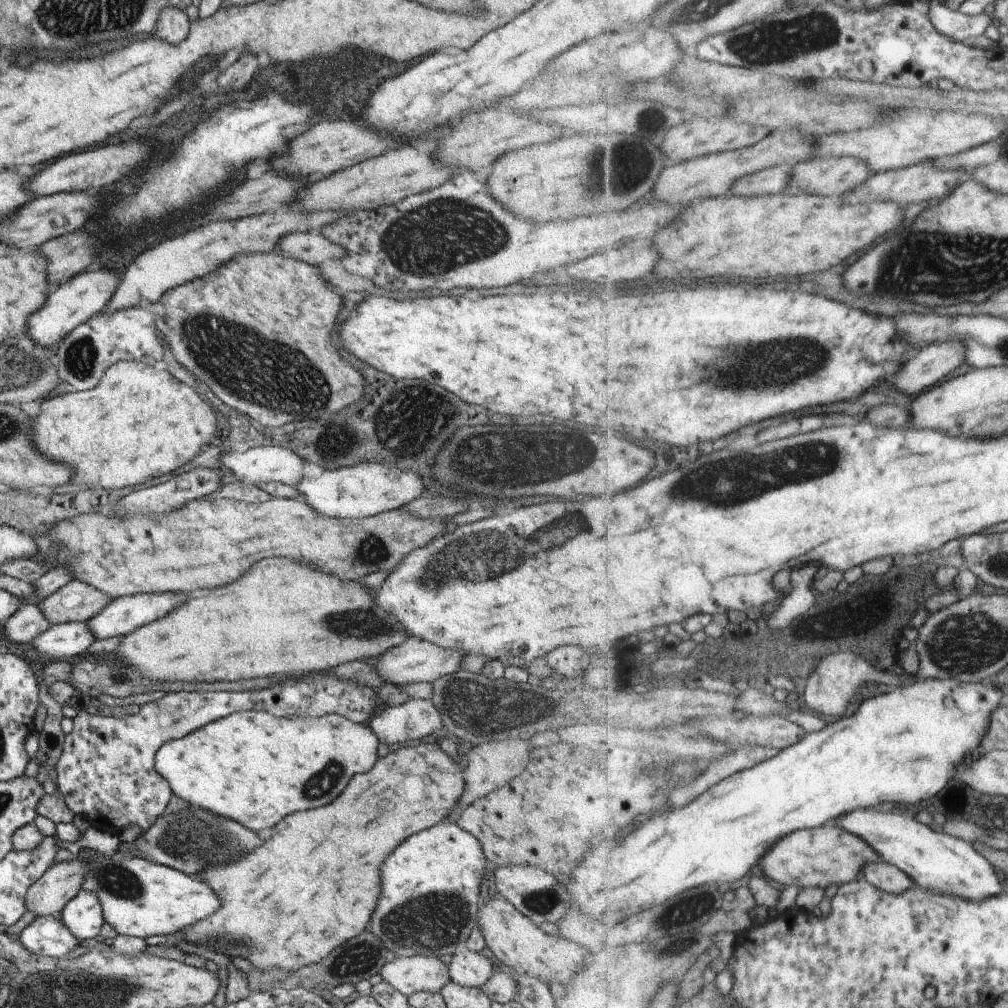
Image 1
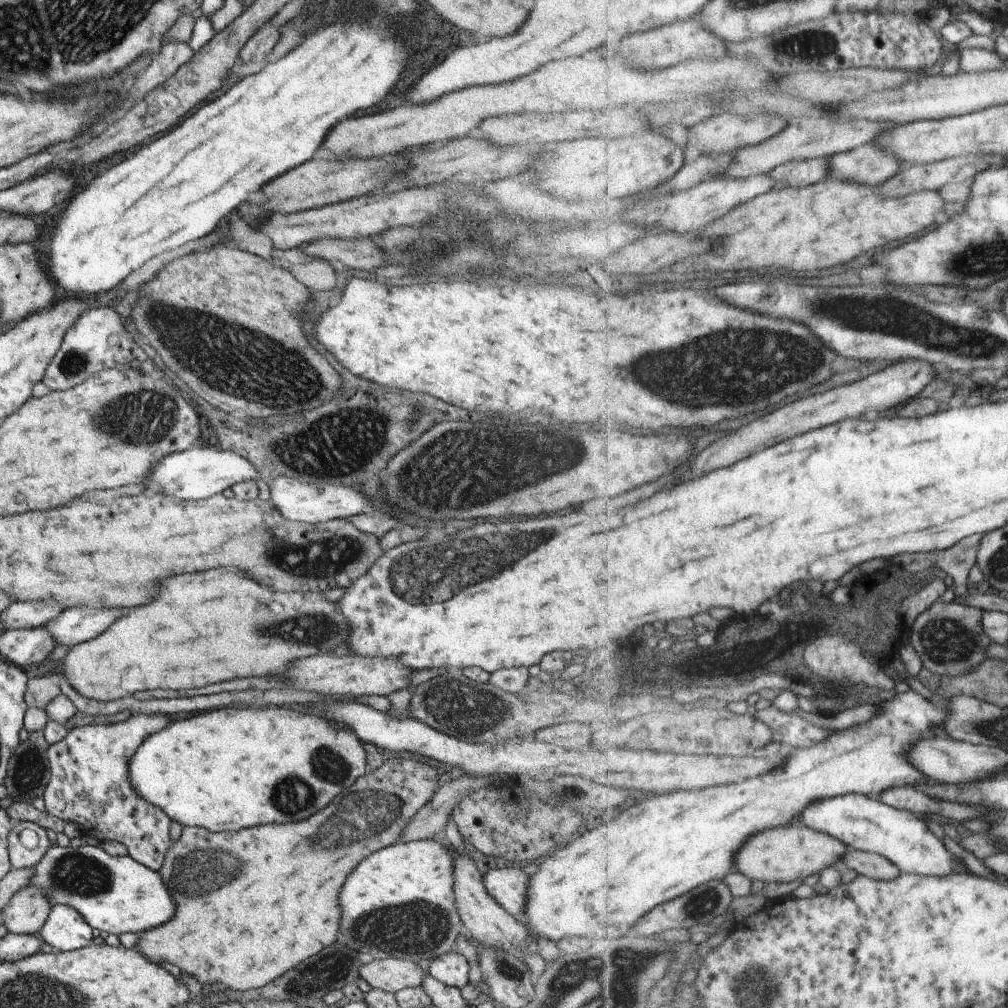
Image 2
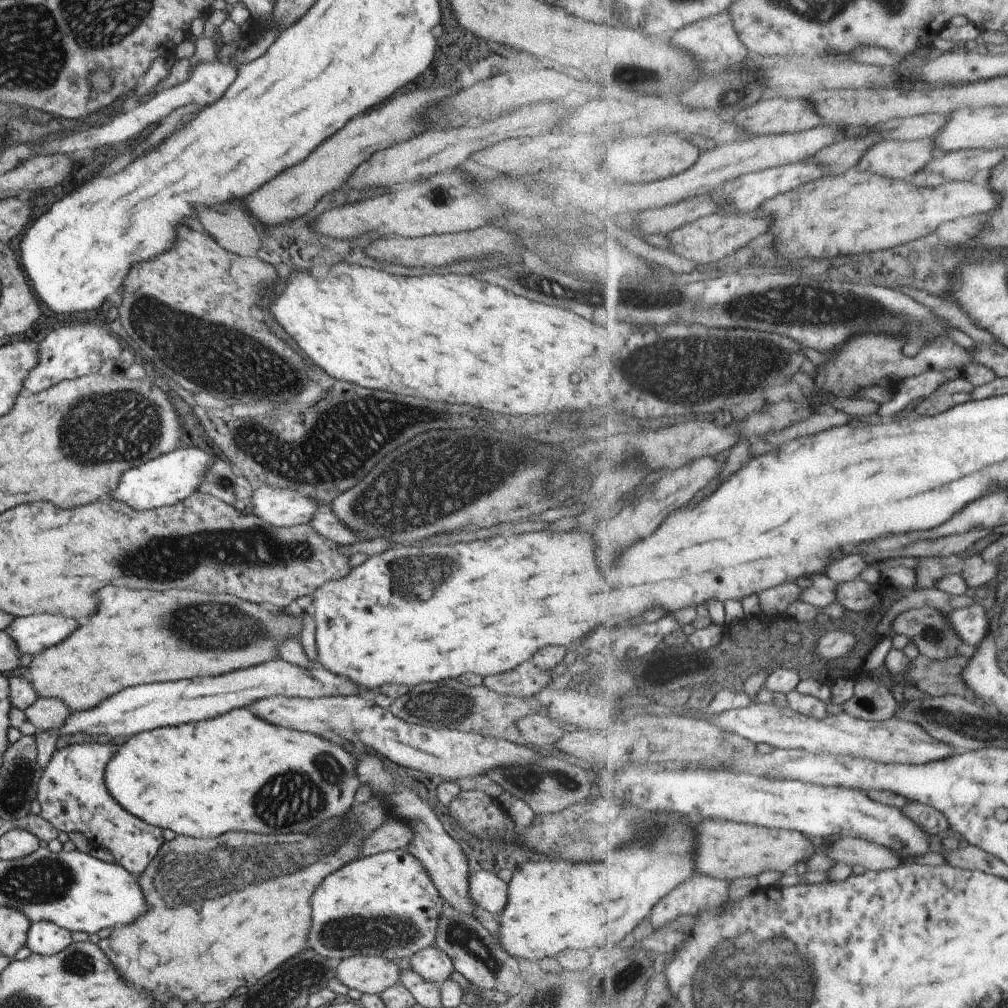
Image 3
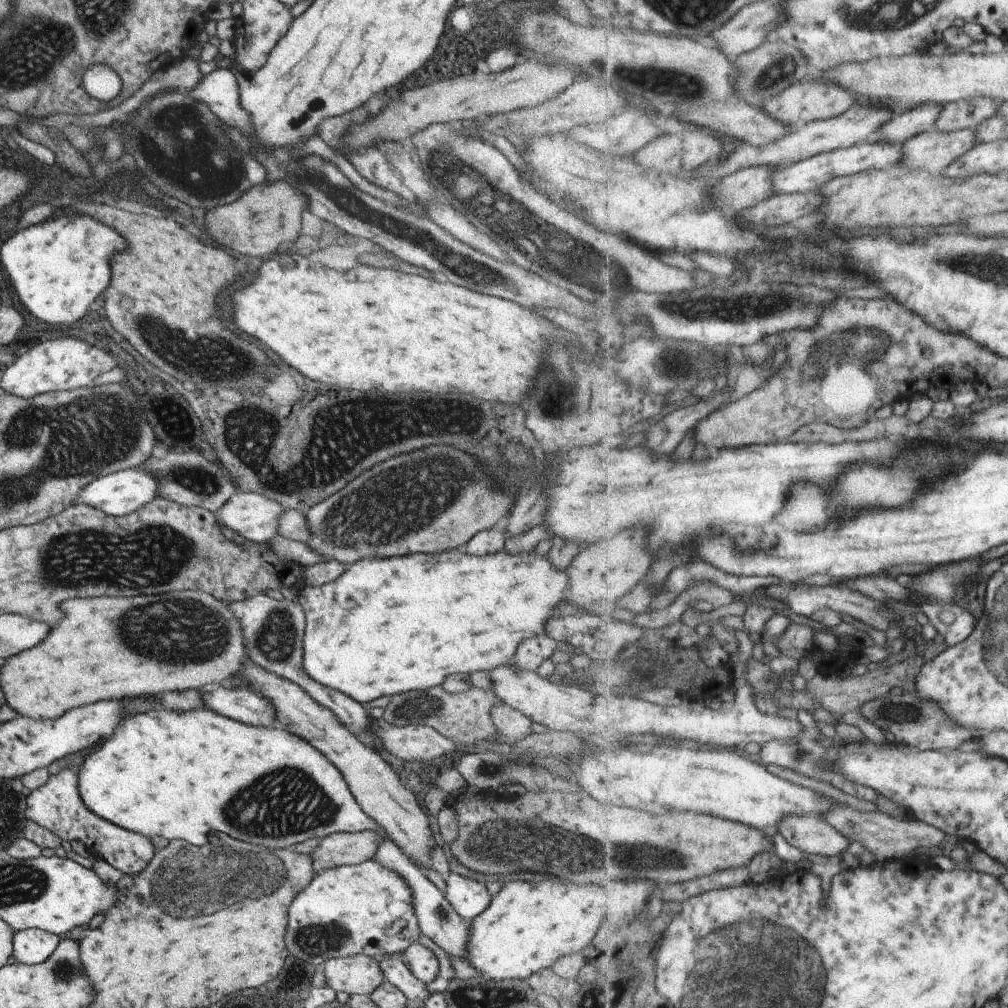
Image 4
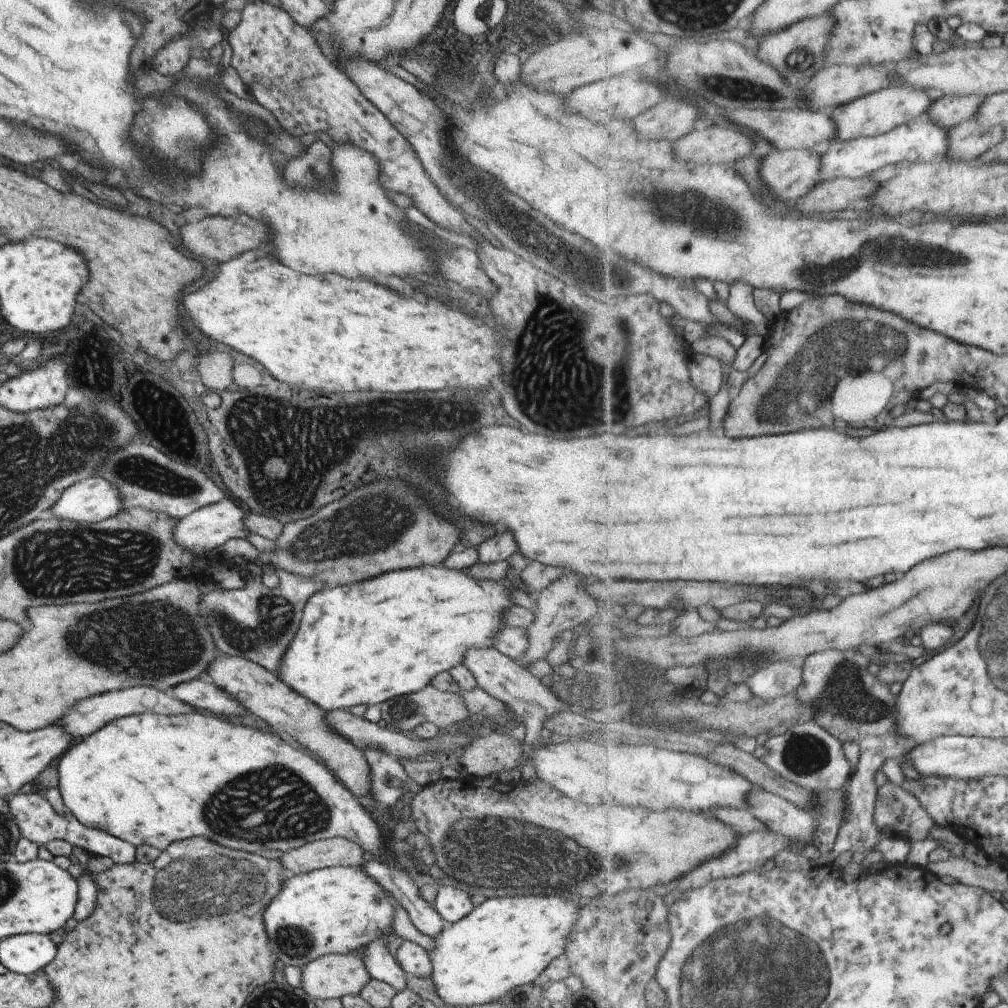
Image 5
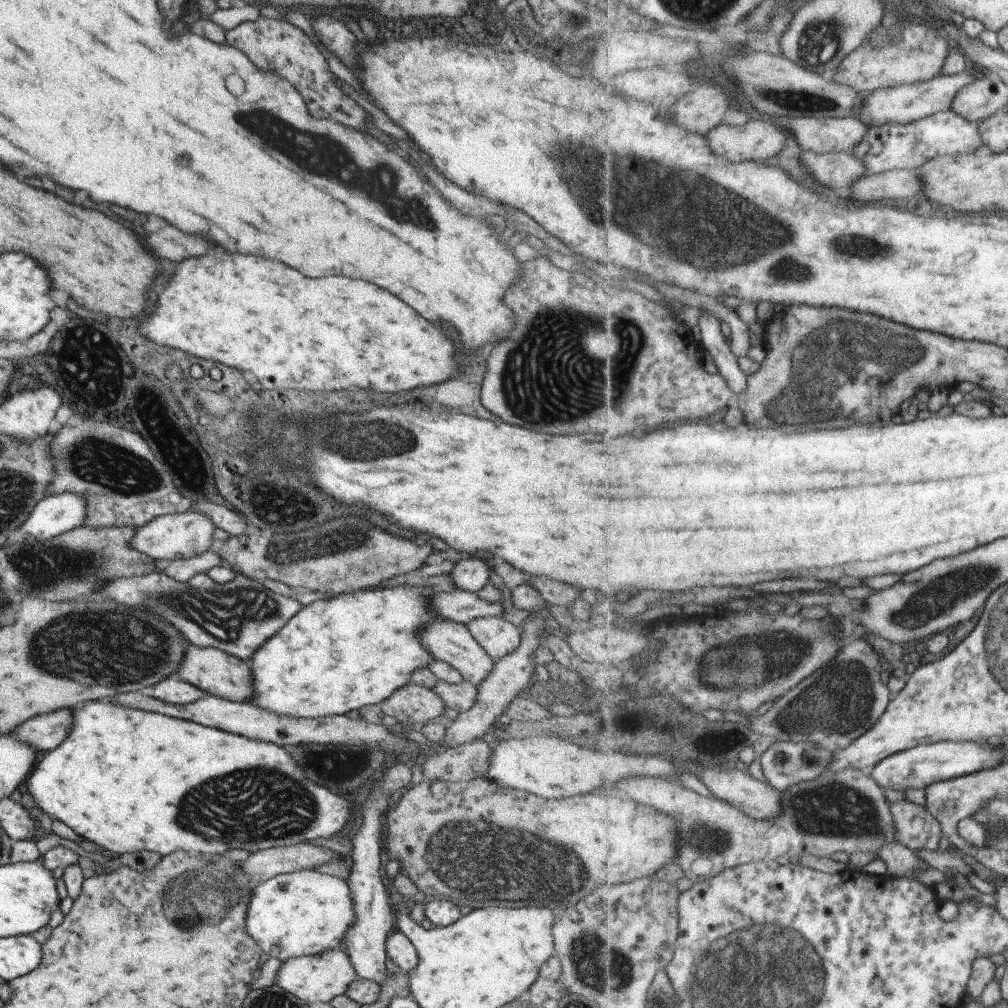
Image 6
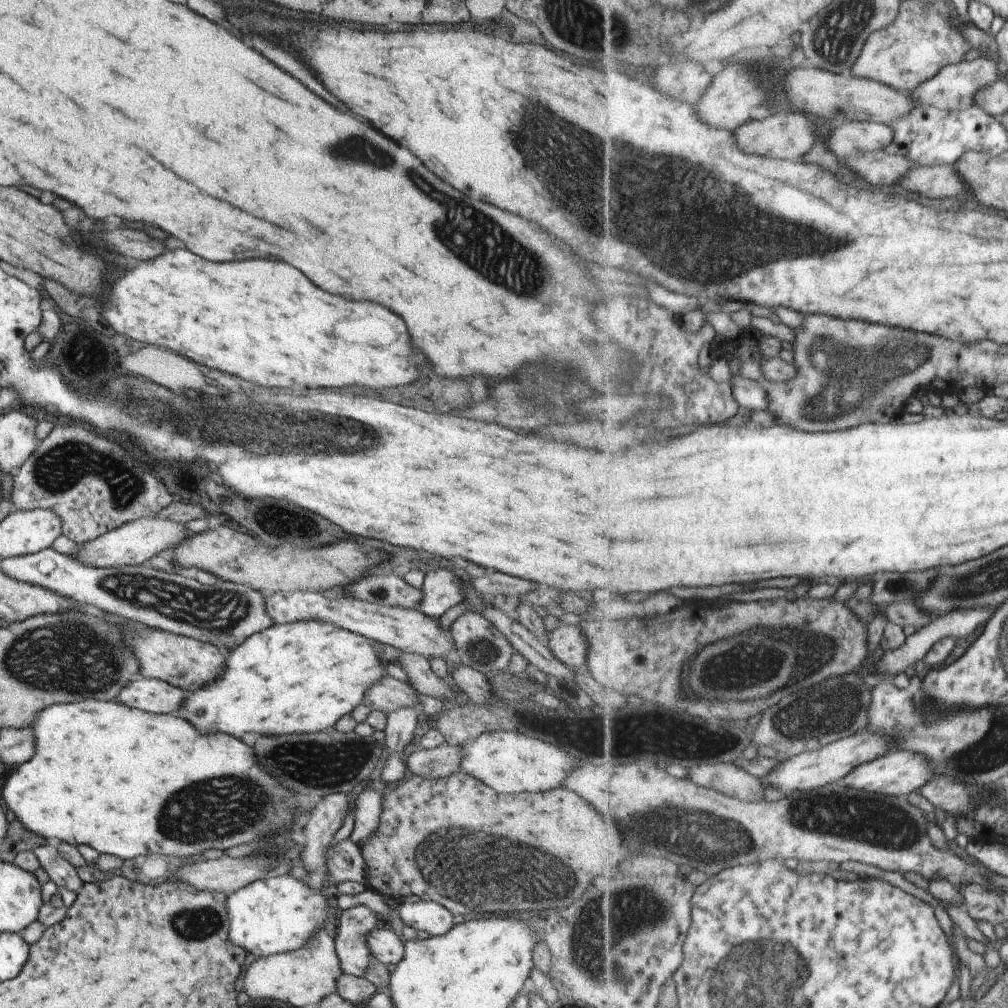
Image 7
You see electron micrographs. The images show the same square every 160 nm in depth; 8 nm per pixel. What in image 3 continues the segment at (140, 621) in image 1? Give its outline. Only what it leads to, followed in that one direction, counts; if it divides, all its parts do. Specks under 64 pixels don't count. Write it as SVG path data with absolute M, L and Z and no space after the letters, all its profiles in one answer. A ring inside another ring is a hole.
M57 613L15 617L5 628L21 654L37 654L64 641L78 627L74 618Z

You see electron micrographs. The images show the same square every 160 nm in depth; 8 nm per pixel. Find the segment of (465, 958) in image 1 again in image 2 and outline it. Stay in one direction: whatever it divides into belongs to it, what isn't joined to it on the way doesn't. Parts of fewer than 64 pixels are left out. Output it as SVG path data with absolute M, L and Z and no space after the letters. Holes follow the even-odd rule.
M451 950L435 957L429 964L427 974L440 983L459 989L467 982L469 965L467 965L467 960L462 954Z

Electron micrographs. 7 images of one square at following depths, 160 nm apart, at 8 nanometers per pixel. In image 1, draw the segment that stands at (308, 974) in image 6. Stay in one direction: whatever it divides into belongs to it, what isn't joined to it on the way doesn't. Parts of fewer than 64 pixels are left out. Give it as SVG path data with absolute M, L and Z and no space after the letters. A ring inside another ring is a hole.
M397 956L385 963L379 974L383 981L407 997L417 991L437 992L451 981L448 966L436 956Z

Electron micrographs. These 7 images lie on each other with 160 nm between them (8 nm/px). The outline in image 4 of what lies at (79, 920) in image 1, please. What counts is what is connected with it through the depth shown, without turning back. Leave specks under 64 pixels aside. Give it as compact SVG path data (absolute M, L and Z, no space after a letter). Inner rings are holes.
M38 928L14 931L12 956L17 963L34 965L43 962L60 941L56 934Z

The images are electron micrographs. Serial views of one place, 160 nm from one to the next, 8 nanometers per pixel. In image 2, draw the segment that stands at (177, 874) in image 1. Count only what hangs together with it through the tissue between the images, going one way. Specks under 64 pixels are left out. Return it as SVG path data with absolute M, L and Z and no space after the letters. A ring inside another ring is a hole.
M99 845L49 847L32 869L35 876L25 887L42 888L51 906L73 907L92 929L105 934L142 933L165 924L176 911L176 902L159 871L143 866L129 855L108 855Z

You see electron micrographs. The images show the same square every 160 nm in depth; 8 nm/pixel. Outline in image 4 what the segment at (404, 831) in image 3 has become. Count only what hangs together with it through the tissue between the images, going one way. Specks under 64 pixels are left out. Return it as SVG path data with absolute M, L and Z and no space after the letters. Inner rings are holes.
M372 830L327 835L310 854L314 872L373 859L381 840L382 836Z

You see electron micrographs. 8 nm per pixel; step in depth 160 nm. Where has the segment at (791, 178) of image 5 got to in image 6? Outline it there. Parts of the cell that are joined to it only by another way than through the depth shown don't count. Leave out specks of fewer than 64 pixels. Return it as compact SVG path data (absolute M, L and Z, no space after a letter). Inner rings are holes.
M801 151L799 158L815 182L835 189L838 194L848 191L859 178L869 174L865 162L851 152L817 154Z

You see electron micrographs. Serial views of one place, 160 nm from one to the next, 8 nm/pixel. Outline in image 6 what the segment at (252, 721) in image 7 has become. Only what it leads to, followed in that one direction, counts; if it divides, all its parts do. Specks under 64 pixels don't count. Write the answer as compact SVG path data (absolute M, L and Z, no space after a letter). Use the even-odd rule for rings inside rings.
M385 586L353 594L337 594L302 607L274 636L255 648L249 658L247 663L253 692L245 704L296 719L345 715L371 704L378 705L391 692L411 682L412 670L427 668L433 661L415 636L425 624L431 624L437 617L429 606L431 592L429 588L421 590L415 586Z

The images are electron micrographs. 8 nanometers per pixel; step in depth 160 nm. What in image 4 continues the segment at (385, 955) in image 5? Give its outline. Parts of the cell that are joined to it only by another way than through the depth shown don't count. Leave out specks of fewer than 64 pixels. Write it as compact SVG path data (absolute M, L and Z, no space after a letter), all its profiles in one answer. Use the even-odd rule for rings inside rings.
M397 956L378 958L378 965L385 980L396 986L403 994L403 999L423 1003L430 992L419 979L416 979Z

